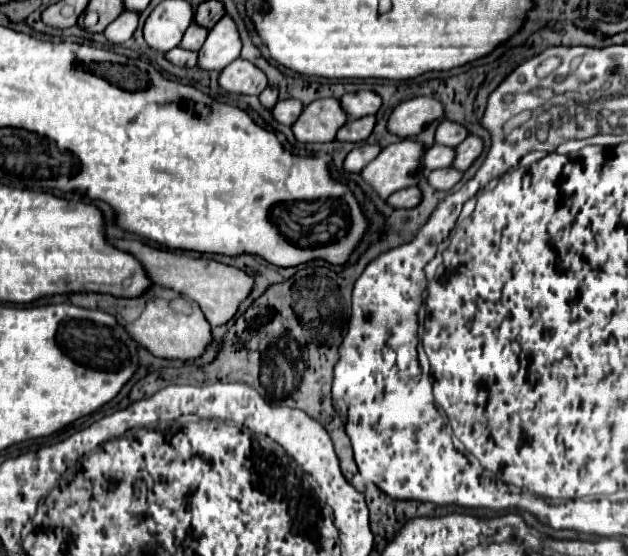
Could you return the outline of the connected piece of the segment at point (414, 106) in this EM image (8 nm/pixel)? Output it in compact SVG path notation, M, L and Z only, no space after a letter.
M414 97L410 101L402 101L388 119L388 131L406 139L416 137L424 131L432 121L444 117L444 107L440 101L432 97Z

